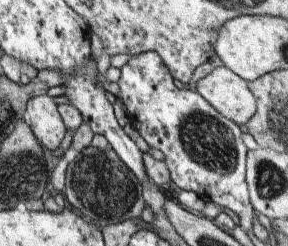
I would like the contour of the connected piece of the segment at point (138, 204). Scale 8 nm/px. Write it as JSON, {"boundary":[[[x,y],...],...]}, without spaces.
{"boundary":[[[88,146],[77,153],[65,171],[65,188],[61,192],[67,206],[75,215],[103,228],[140,217],[147,203],[143,199],[143,189],[138,178],[119,159],[117,153],[107,149]]]}

